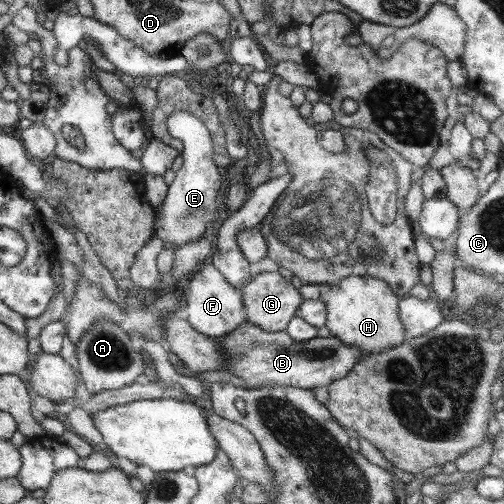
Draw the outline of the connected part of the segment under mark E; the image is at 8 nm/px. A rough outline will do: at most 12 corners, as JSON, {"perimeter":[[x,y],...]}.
{"perimeter":[[179,110],[167,118],[183,162],[155,209],[154,237],[175,248],[217,212],[222,171],[210,132]]}

